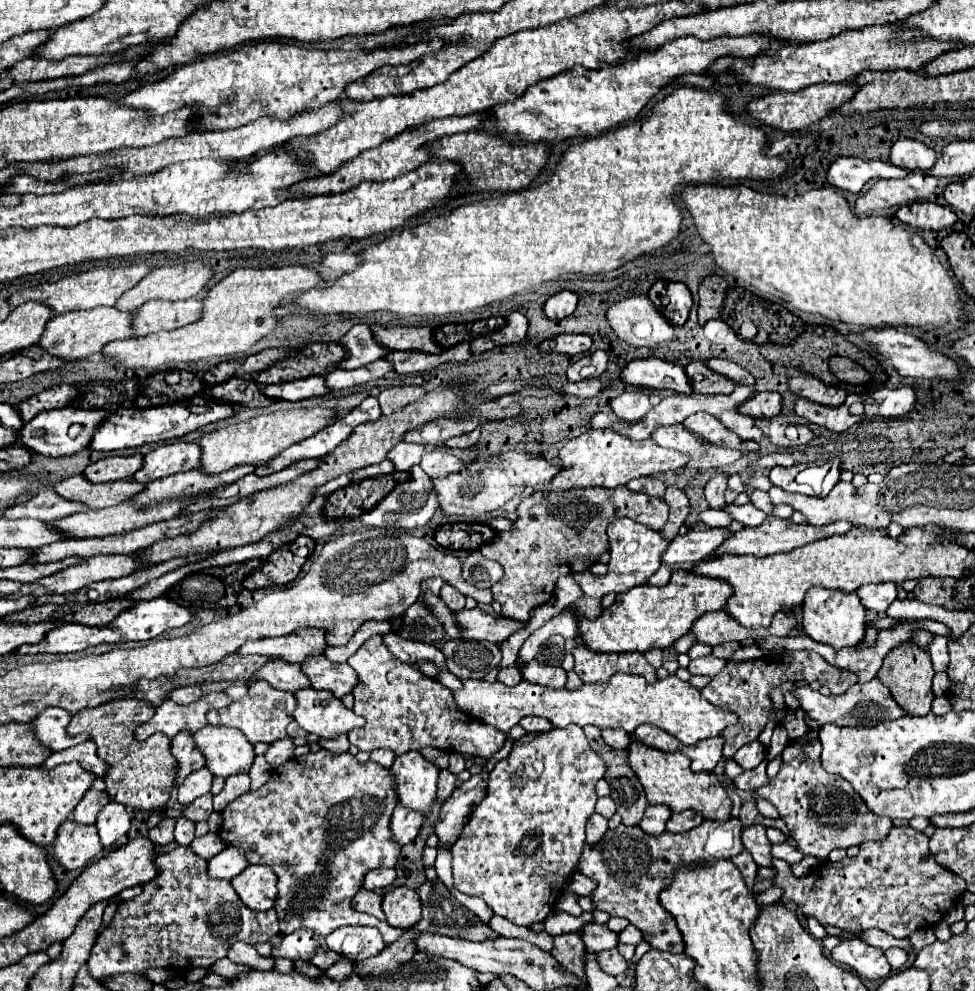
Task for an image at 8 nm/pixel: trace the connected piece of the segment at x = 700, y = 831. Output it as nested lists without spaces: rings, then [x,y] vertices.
[[[705,820],[701,826],[689,832],[663,832],[661,836],[649,836],[639,826],[621,824],[615,830],[607,830],[603,840],[595,848],[585,846],[577,868],[581,874],[599,882],[597,892],[593,892],[591,896],[597,910],[605,910],[611,916],[627,918],[643,932],[643,938],[655,950],[673,954],[683,952],[683,938],[679,934],[677,922],[659,904],[659,892],[671,884],[671,878],[675,870],[679,870],[679,866],[685,866],[685,862],[693,864],[703,860],[703,846],[707,842],[711,826],[717,828],[721,826],[721,822]]]

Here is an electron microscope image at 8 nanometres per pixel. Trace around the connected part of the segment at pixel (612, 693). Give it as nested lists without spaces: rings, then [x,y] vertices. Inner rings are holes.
[[[617,672],[609,678],[607,684],[583,684],[577,690],[555,690],[531,684],[527,680],[521,680],[517,686],[507,686],[503,682],[491,684],[485,680],[463,680],[463,688],[455,690],[453,698],[459,710],[499,728],[505,734],[525,716],[543,716],[555,728],[565,728],[569,724],[593,724],[597,728],[623,728],[629,734],[633,734],[633,730],[641,724],[655,724],[683,744],[691,746],[699,740],[719,736],[729,722],[737,722],[735,714],[703,700],[697,688],[693,688],[689,682],[681,682],[675,676],[667,676],[663,680],[657,680],[655,684],[647,684],[643,676]]]

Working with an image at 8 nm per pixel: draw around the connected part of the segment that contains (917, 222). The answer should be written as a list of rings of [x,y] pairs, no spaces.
[[[915,202],[909,206],[901,206],[897,210],[897,218],[903,224],[909,224],[919,230],[943,230],[951,228],[957,222],[957,216],[951,208],[933,202]]]

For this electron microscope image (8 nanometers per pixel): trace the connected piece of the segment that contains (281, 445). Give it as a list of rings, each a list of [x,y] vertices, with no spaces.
[[[327,404],[321,406],[311,406],[311,408],[297,408],[297,410],[285,410],[285,412],[273,412],[273,414],[263,414],[255,416],[247,422],[237,422],[213,432],[207,432],[199,438],[201,446],[201,470],[205,474],[221,474],[227,472],[235,466],[243,464],[265,464],[279,452],[283,452],[287,446],[301,442],[303,438],[309,438],[317,434],[319,430],[327,428],[327,424],[335,422],[339,412],[329,408]]]

